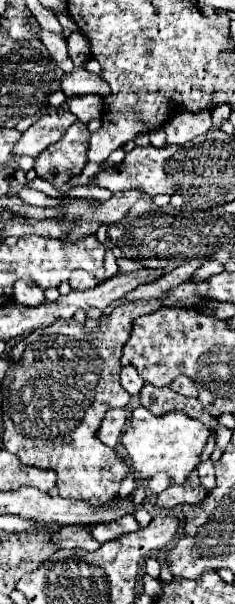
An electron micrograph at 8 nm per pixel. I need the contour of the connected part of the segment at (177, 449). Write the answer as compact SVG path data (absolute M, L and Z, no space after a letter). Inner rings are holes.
M138 406L132 412L128 430L124 434L124 446L132 462L132 472L138 478L148 480L158 472L166 472L176 484L184 484L190 472L200 464L202 450L210 436L210 428L206 428L200 420L190 418L184 412L168 412L164 416L154 416L148 408Z

